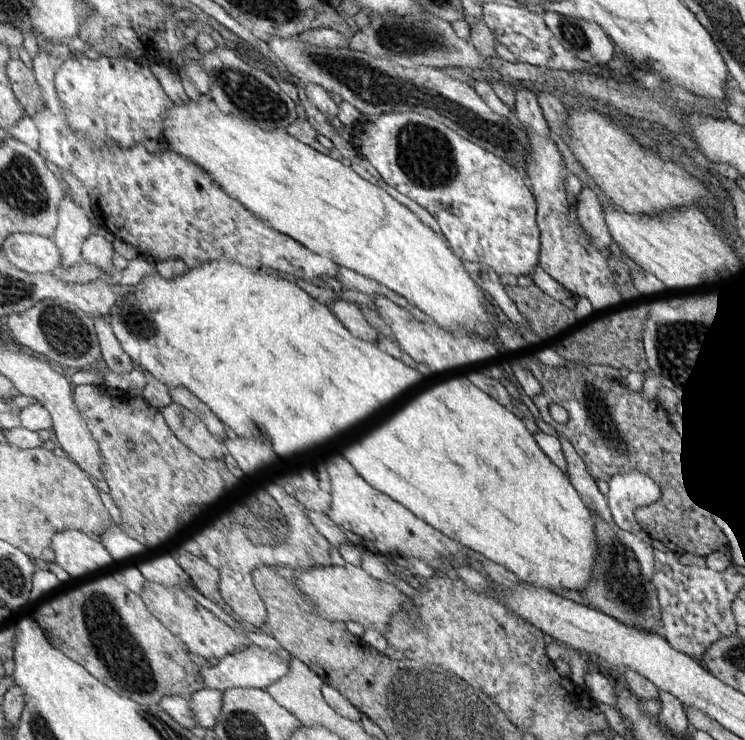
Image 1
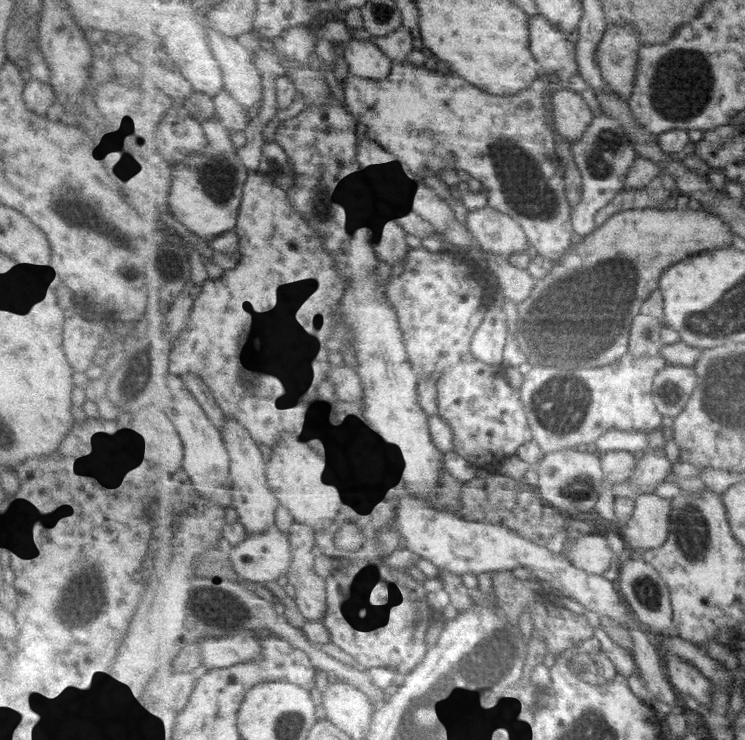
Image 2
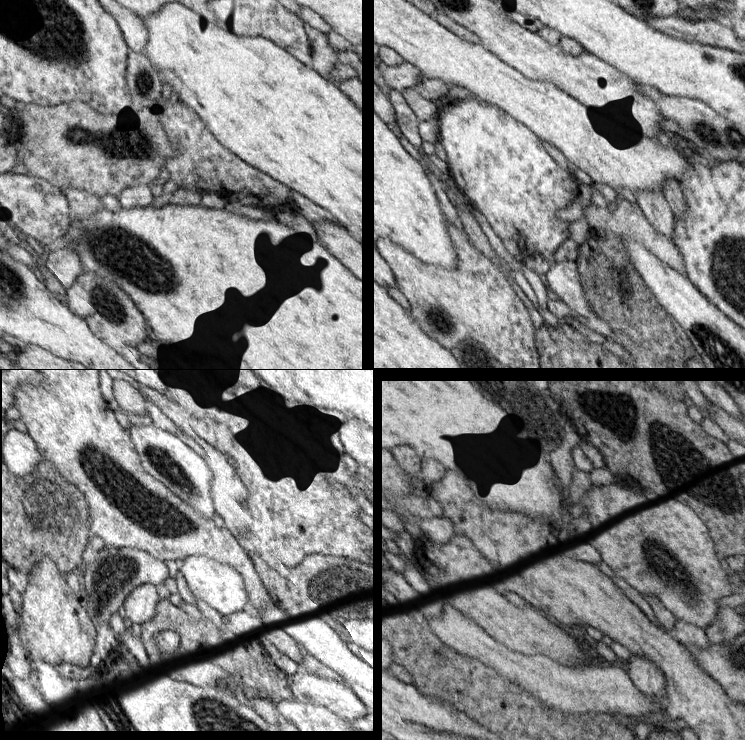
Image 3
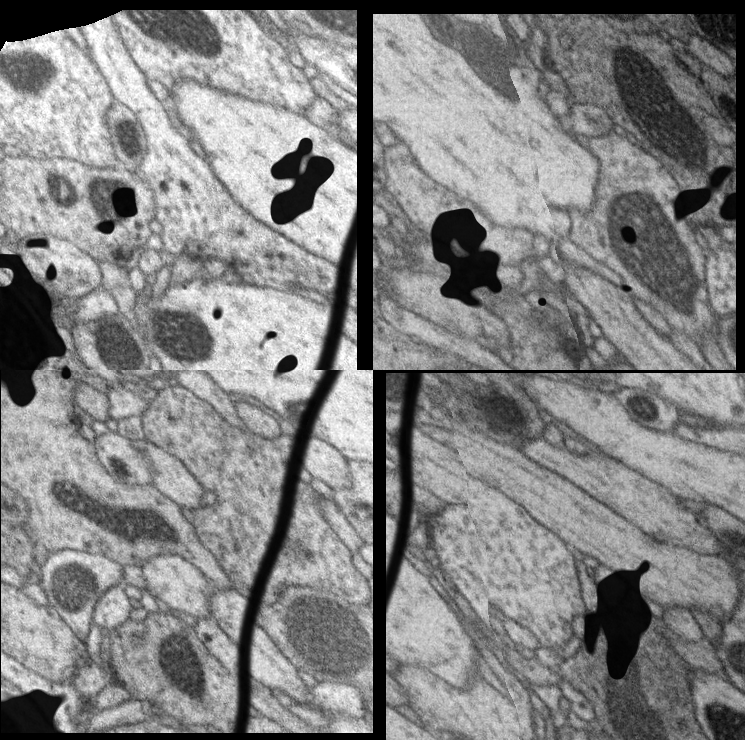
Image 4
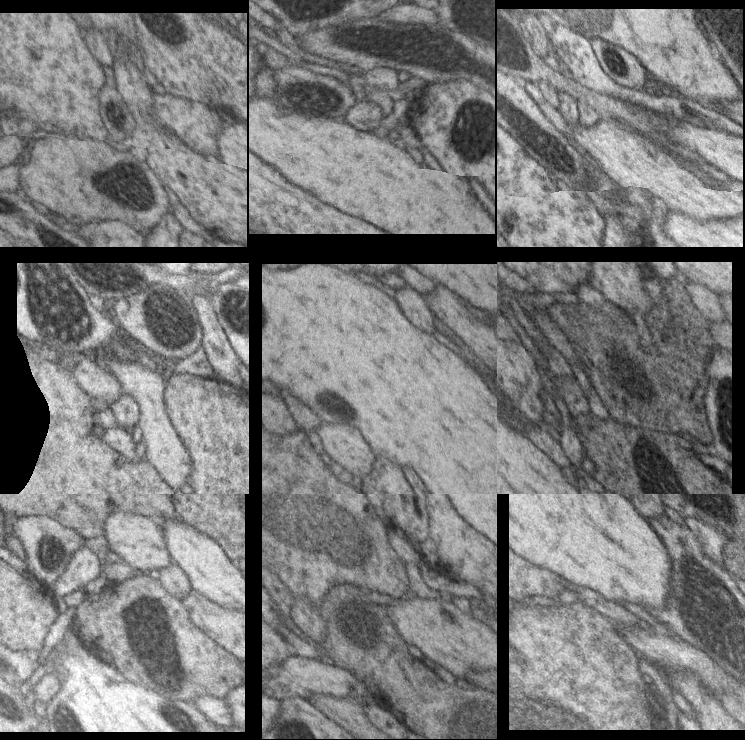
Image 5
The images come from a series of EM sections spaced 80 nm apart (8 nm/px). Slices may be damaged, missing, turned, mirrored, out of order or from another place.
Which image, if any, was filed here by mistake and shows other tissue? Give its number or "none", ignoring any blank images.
2

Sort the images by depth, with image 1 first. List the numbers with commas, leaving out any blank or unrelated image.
1, 5, 4, 3

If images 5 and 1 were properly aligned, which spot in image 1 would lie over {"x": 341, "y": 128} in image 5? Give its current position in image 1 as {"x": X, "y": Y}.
{"x": 290, "y": 138}

